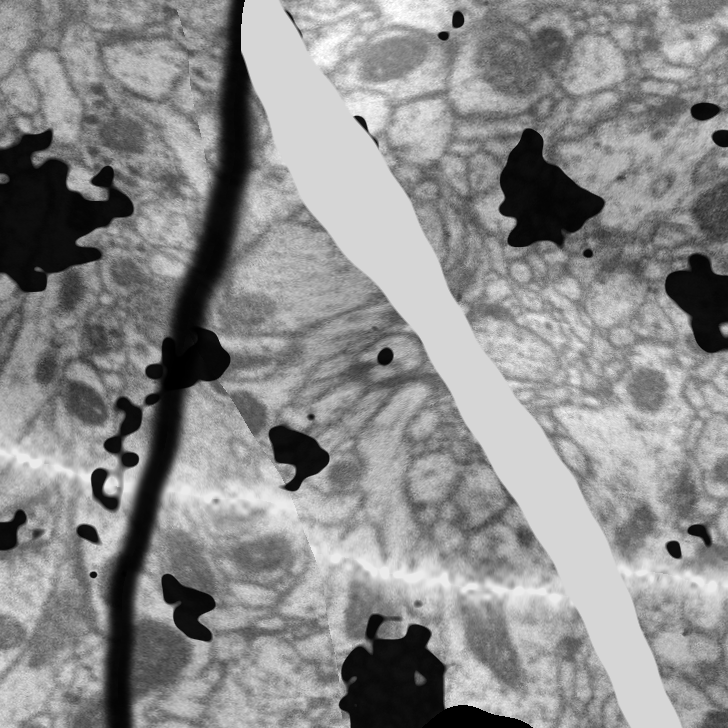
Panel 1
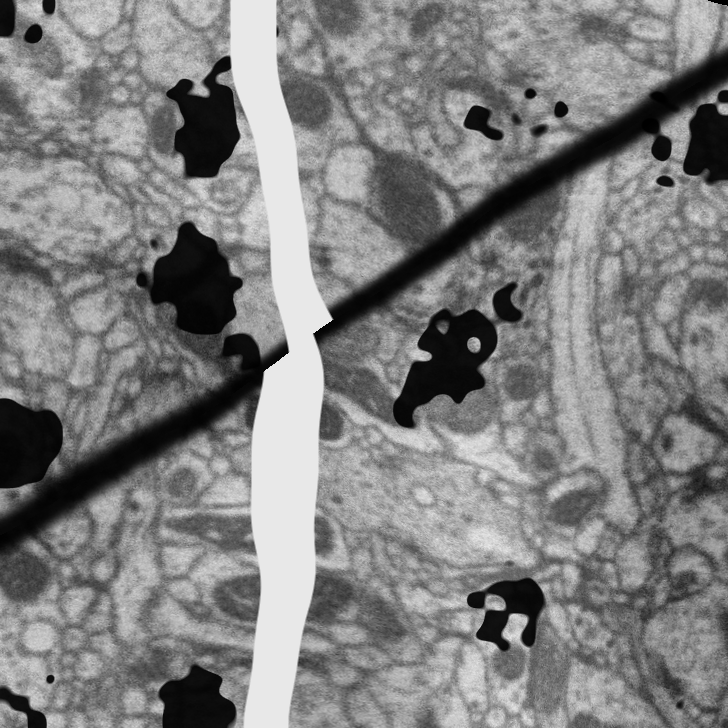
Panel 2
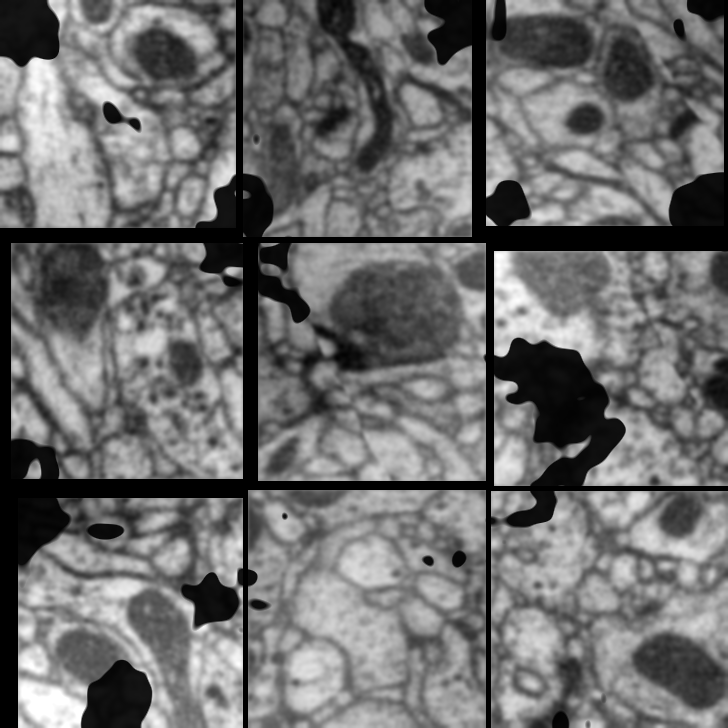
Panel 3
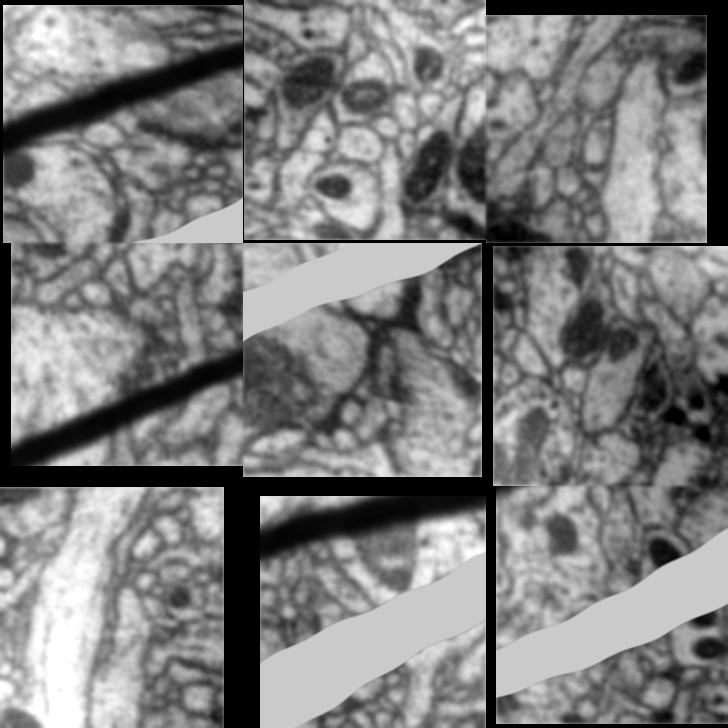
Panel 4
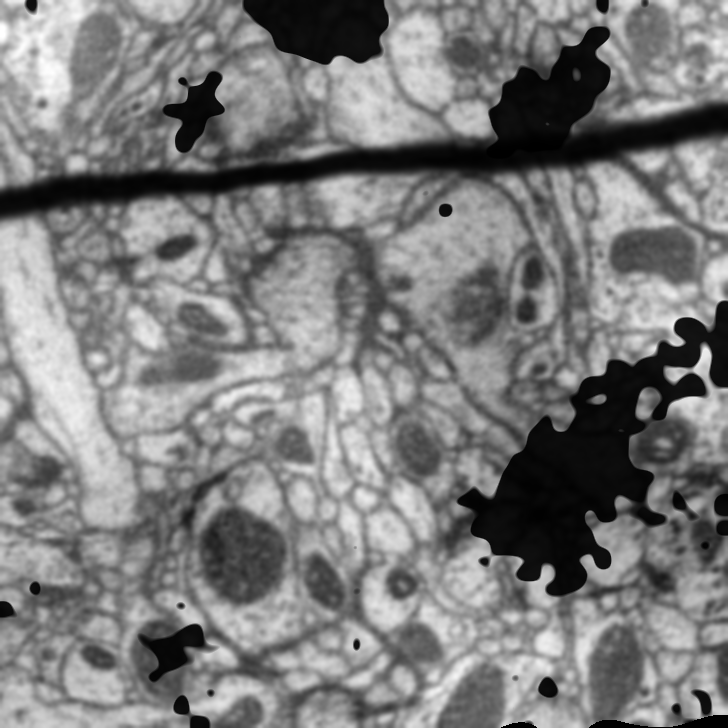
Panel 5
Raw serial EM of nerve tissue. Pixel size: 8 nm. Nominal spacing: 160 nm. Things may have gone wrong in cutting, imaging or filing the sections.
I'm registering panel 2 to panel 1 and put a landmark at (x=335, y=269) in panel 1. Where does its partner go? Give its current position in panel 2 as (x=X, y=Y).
(x=248, y=304)

